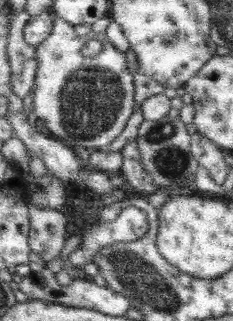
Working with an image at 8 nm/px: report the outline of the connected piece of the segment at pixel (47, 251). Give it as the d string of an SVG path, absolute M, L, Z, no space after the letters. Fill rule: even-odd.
M32 205L31 217L31 251L44 262L60 259L68 235L68 214L65 215L61 210Z

